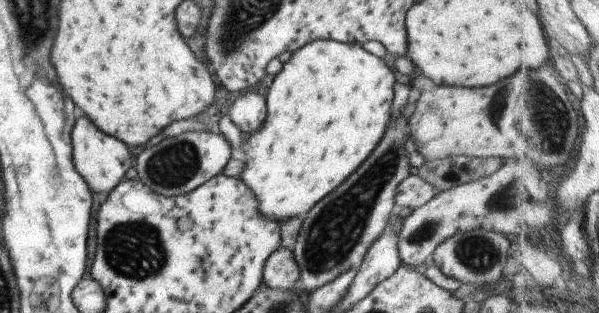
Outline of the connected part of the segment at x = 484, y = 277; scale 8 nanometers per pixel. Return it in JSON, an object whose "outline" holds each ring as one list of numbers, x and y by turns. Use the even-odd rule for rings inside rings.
{"outline":[[473,229,467,233,455,233,435,249,430,261,439,267,443,275,470,286,499,282,510,256,509,249,514,248,515,242,493,230]]}

